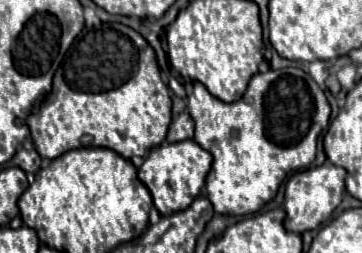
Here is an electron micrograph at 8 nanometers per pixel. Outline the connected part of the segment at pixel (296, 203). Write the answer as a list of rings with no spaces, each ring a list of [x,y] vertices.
[[[330,163],[294,173],[286,183],[286,195],[284,195],[286,219],[284,219],[284,227],[288,231],[294,231],[294,233],[304,233],[304,231],[316,229],[322,223],[326,223],[332,217],[332,211],[342,201],[344,179],[346,179],[346,171],[342,167],[334,167]]]

